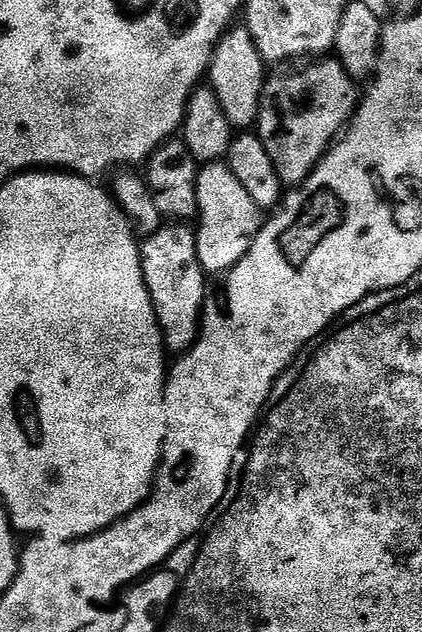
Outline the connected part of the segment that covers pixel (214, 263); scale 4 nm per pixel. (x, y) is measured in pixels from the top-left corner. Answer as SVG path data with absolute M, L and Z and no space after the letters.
M224 162L205 164L197 171L196 193L198 194L198 206L200 207L198 213L200 225L195 225L194 228L198 262L204 267L205 273L220 272L219 274L226 274L234 265L242 262L242 258L250 250L254 238L260 233L262 210L254 202L254 198L250 198L250 194L246 194L242 182L238 182L238 178L234 178L234 174L228 169L227 163Z

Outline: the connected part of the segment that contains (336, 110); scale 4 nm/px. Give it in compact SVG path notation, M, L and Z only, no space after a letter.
M316 58L296 67L300 66L293 70L292 76L269 75L265 79L260 116L254 125L285 186L299 186L307 180L337 137L347 129L358 107L357 81L340 65L339 59Z

